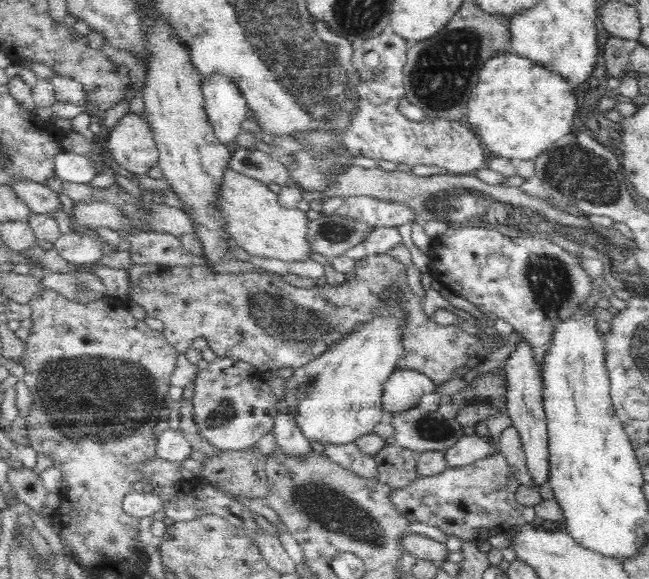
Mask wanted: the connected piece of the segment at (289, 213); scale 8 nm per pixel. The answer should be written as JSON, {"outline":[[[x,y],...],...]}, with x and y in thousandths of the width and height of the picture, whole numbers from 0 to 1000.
{"outline":[[[348,287],[339,321],[330,328],[333,339],[327,349],[328,377],[337,383],[337,397],[354,418],[393,444],[414,444],[445,454],[479,446],[471,420],[471,394],[476,380],[470,366],[458,359],[435,361],[428,337],[416,330],[410,320],[411,316],[382,307]]]}

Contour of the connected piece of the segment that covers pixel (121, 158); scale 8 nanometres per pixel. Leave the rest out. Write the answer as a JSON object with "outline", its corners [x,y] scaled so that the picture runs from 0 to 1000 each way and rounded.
{"outline":[[[197,193],[165,233],[157,235],[176,276],[206,301],[228,301],[245,280],[245,263],[228,206],[220,197]]]}

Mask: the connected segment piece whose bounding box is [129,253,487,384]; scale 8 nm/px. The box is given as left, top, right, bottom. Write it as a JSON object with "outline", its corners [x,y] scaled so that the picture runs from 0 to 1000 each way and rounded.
{"outline":[[[590,437],[569,440],[562,446],[558,446],[556,449],[552,449],[549,453],[549,461],[549,480],[542,480],[542,484],[533,484],[530,491],[521,491],[521,494],[508,494],[502,491],[496,496],[484,494],[482,497],[456,497],[456,494],[444,491],[444,487],[438,484],[438,477],[435,477],[435,473],[422,473],[422,470],[413,470],[413,466],[405,463],[388,466],[388,470],[382,470],[381,473],[334,473],[325,470],[325,459],[291,461],[290,458],[282,458],[262,463],[256,461],[239,472],[222,475],[216,487],[213,487],[213,492],[202,501],[199,513],[200,518],[219,528],[231,547],[250,553],[250,556],[254,560],[251,575],[254,577],[256,591],[260,598],[268,601],[273,615],[284,615],[288,604],[296,603],[296,592],[299,587],[310,580],[320,587],[320,599],[327,603],[327,606],[330,606],[336,617],[364,618],[376,625],[382,625],[391,630],[394,637],[401,639],[402,644],[418,637],[448,636],[453,639],[462,632],[467,632],[468,629],[473,629],[476,623],[502,611],[508,601],[521,598],[525,587],[544,579],[549,572],[559,568],[564,561],[575,558],[579,551],[587,551],[590,547],[590,539],[595,534],[610,534],[610,544],[616,547],[616,553],[613,553],[613,585],[616,585],[616,596],[621,603],[621,615],[616,615],[609,637],[644,641],[663,651],[670,658],[672,663],[678,663],[690,660],[690,656],[696,656],[696,653],[715,653],[718,648],[730,644],[733,634],[750,618],[750,604],[744,601],[744,596],[740,589],[737,589],[733,580],[723,577],[704,561],[673,560],[669,551],[666,551],[667,544],[659,546],[659,542],[653,539],[650,518],[647,518],[647,515],[644,515],[644,511],[635,504],[635,497],[632,497],[629,492],[626,459],[622,459],[619,453],[615,453],[595,437]]]}

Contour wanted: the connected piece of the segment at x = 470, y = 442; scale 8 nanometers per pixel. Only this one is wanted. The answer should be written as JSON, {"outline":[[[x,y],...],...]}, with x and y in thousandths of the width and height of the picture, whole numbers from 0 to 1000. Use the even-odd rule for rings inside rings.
{"outline":[[[735,750],[718,751],[683,784],[684,800],[687,810],[712,808],[761,781],[767,777],[763,777],[761,769],[749,758]]]}

